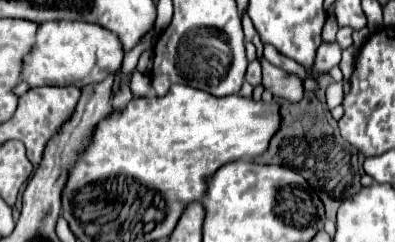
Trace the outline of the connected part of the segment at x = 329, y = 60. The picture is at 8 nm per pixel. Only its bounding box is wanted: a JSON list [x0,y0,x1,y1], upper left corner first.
[316,41,342,73]

